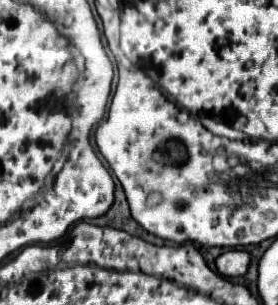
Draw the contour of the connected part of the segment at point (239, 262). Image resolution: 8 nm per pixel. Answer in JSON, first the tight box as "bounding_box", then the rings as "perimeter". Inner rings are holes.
{"bounding_box":[215,251,249,277],"perimeter":[[[227,251],[217,257],[215,265],[223,277],[239,277],[247,271],[249,255],[245,251]]]}

